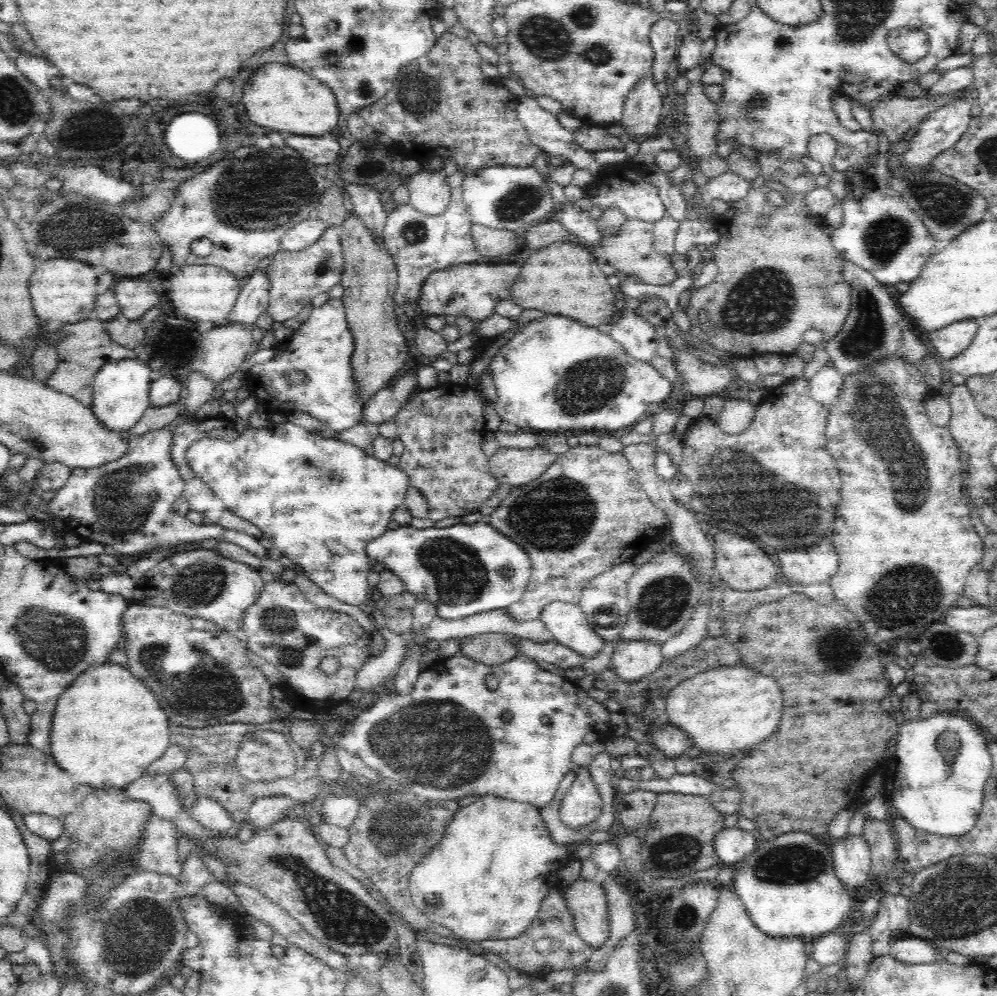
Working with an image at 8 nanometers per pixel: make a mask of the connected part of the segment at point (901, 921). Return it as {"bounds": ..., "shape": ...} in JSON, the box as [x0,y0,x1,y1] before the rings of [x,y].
{"bounds":[868,893,910,956],"shape":[[[884,893],[877,917],[869,924],[868,928],[873,942],[873,956],[887,956],[890,952],[892,938],[901,931],[906,931],[910,926],[908,914],[910,897],[899,894]]]}

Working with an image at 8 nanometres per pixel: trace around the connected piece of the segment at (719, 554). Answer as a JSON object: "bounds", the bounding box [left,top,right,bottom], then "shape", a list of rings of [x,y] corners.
{"bounds":[713,532,782,592],"shape":[[[720,532],[713,536],[715,570],[723,582],[736,592],[754,592],[782,580],[779,566],[755,542],[735,532]]]}

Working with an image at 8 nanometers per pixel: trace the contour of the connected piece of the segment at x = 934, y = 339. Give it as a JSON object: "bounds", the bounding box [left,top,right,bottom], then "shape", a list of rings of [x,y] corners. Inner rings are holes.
{"bounds":[929,318,980,362],"shape":[[[970,318],[929,332],[930,342],[943,362],[949,362],[968,348],[977,334],[979,324],[980,320]]]}

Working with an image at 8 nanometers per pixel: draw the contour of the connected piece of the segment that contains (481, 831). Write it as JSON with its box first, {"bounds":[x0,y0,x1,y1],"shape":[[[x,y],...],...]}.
{"bounds":[409,794,575,943],"shape":[[[482,794],[470,803],[465,808],[460,808],[454,812],[455,817],[448,824],[442,840],[432,846],[432,850],[424,854],[422,860],[416,864],[409,876],[409,893],[412,903],[418,911],[426,915],[430,921],[436,925],[440,925],[452,930],[453,935],[460,940],[472,940],[472,942],[479,943],[482,940],[506,940],[516,938],[532,923],[536,918],[537,912],[541,907],[542,901],[546,898],[548,891],[550,891],[549,883],[552,882],[554,874],[562,868],[562,864],[570,861],[573,858],[572,852],[575,846],[556,843],[550,836],[550,831],[546,827],[546,823],[541,816],[541,809],[534,807],[528,802],[520,802],[519,800],[510,800],[503,796],[492,796],[491,794]]]}

